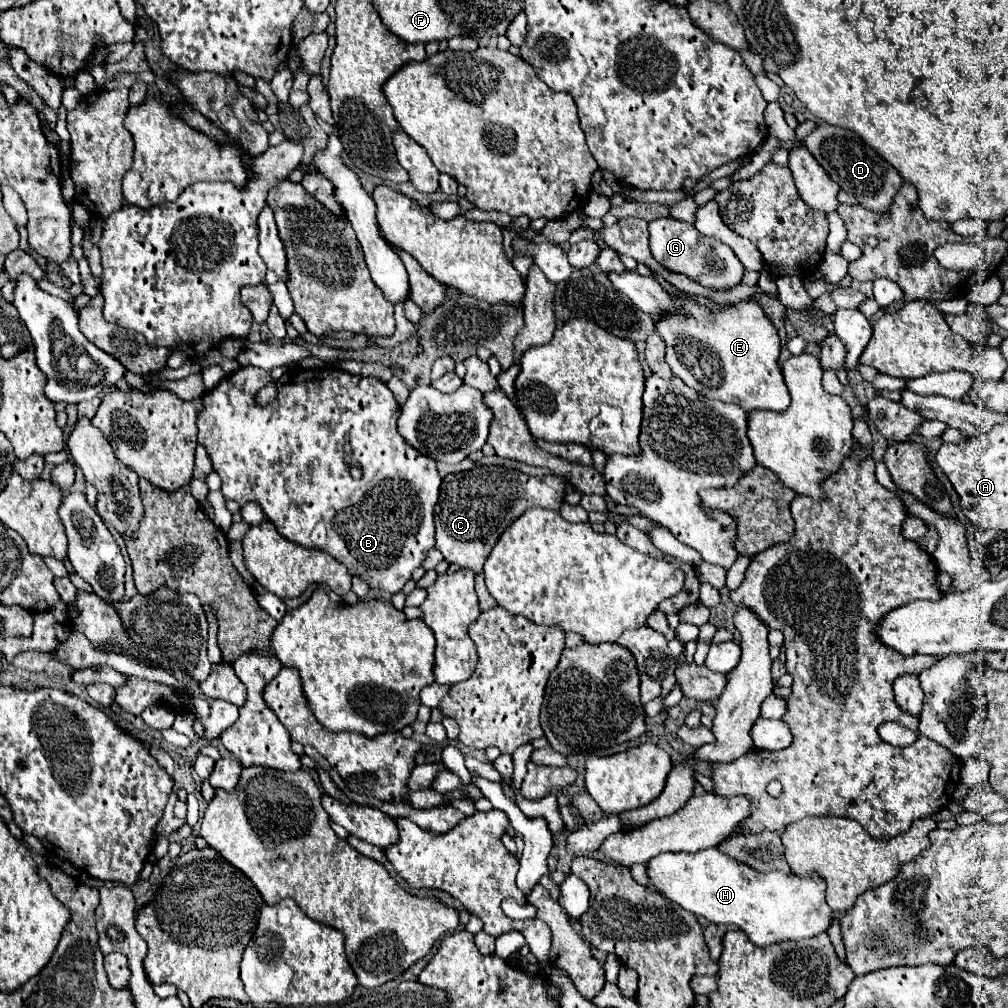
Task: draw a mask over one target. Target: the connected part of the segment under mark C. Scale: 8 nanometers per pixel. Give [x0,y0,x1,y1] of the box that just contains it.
[434,464,568,574]

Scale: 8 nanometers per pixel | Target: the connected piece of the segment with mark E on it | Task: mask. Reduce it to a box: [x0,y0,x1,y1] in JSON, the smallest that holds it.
[656,294,790,412]

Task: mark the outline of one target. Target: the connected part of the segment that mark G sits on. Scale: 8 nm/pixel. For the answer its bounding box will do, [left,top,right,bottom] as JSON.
[648,218,744,288]

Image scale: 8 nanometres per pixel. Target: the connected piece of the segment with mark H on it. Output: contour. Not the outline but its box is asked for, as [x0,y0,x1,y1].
[648,848,832,948]

